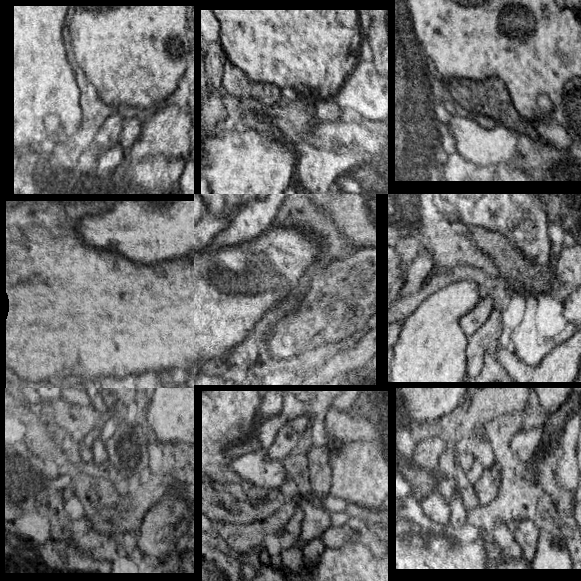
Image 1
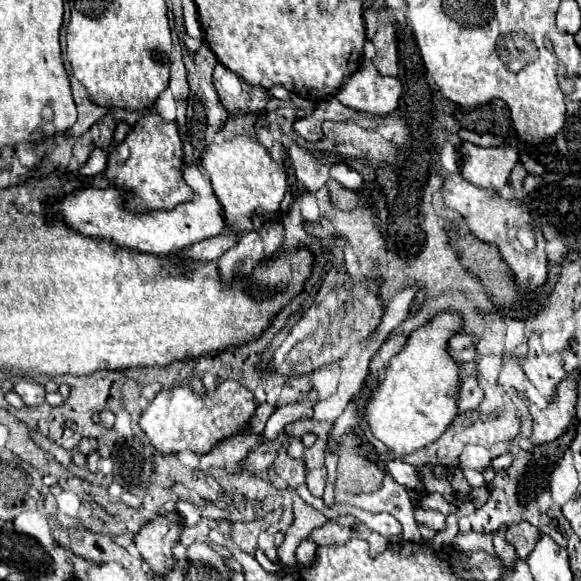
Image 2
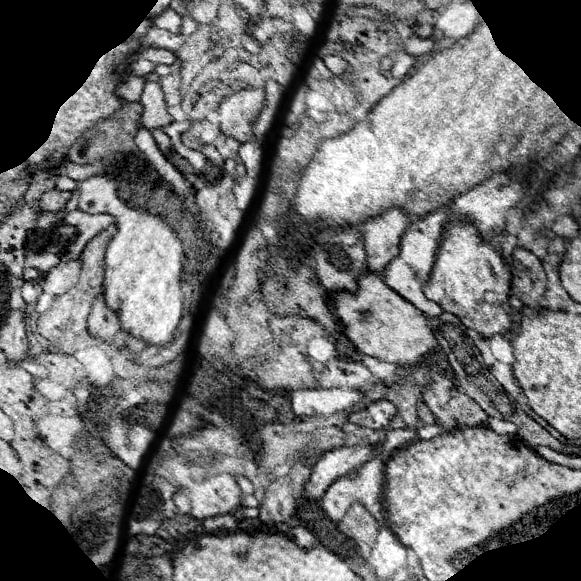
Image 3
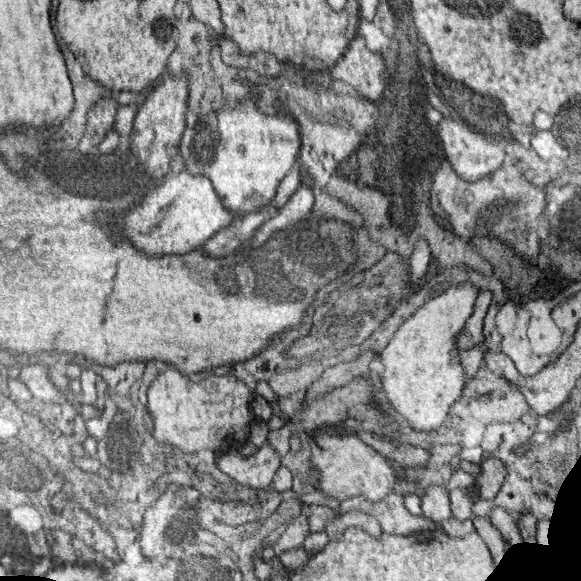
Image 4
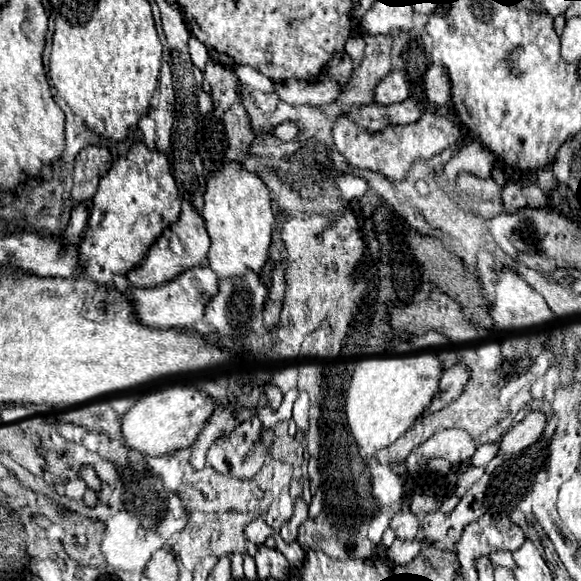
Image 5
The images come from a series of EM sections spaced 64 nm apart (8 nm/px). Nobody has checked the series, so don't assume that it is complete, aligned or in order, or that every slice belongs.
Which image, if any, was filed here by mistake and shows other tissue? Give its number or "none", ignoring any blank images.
none

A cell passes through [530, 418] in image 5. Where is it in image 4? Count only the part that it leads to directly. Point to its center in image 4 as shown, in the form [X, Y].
[544, 393]

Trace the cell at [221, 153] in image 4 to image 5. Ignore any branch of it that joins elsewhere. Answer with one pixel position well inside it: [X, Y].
[239, 216]

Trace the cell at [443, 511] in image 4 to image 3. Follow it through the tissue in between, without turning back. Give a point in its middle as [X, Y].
[54, 201]

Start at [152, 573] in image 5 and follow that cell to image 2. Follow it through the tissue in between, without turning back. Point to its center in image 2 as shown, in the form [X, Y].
[154, 544]

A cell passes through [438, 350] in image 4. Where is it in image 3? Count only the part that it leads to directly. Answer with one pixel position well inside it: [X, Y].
[141, 278]

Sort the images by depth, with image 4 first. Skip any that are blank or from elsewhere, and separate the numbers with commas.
4, 1, 2, 3, 5

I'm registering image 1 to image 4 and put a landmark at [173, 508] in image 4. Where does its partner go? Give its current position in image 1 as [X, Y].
[173, 495]

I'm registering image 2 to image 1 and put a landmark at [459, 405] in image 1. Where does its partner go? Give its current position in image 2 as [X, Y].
[453, 428]

